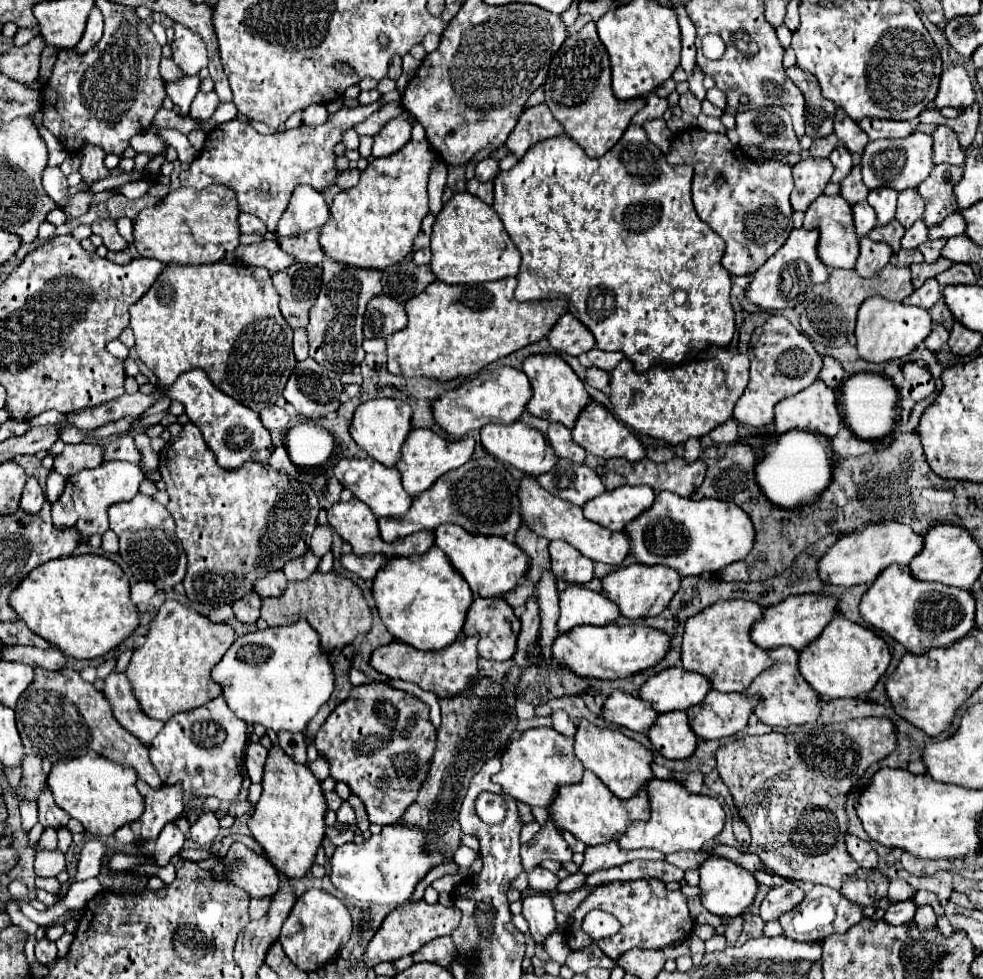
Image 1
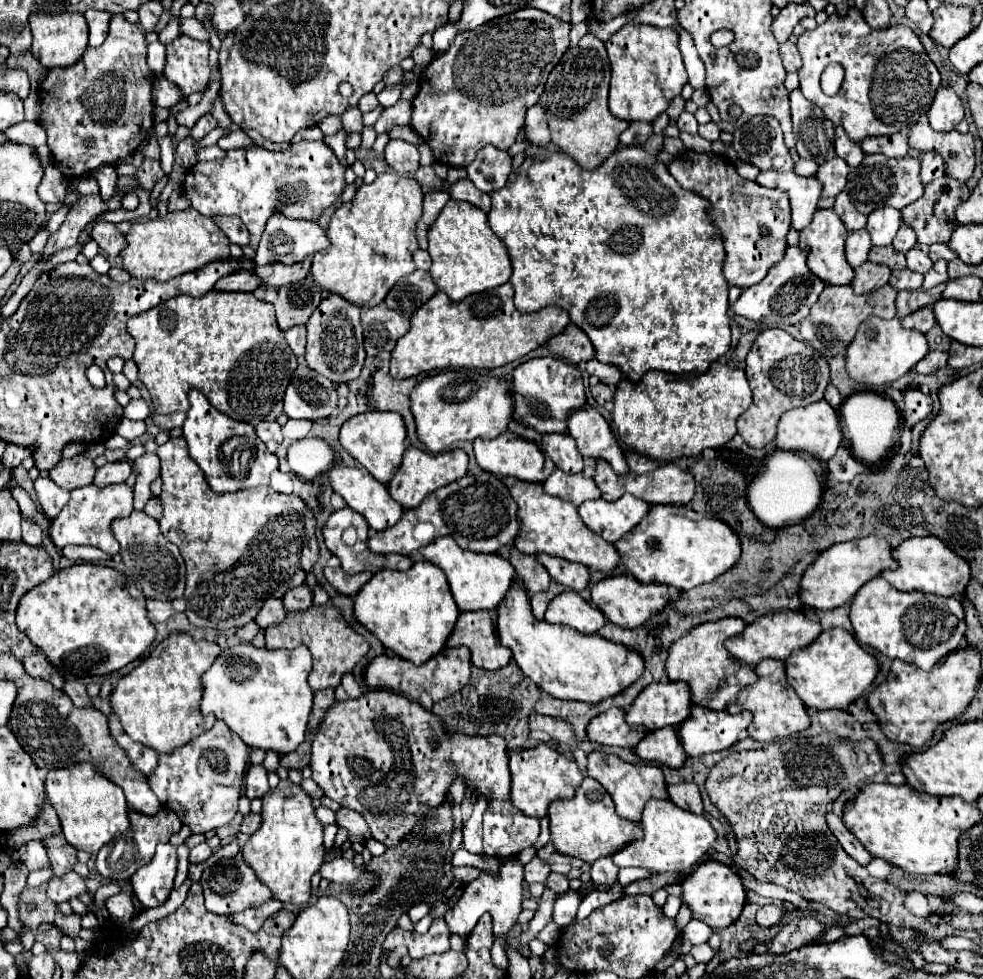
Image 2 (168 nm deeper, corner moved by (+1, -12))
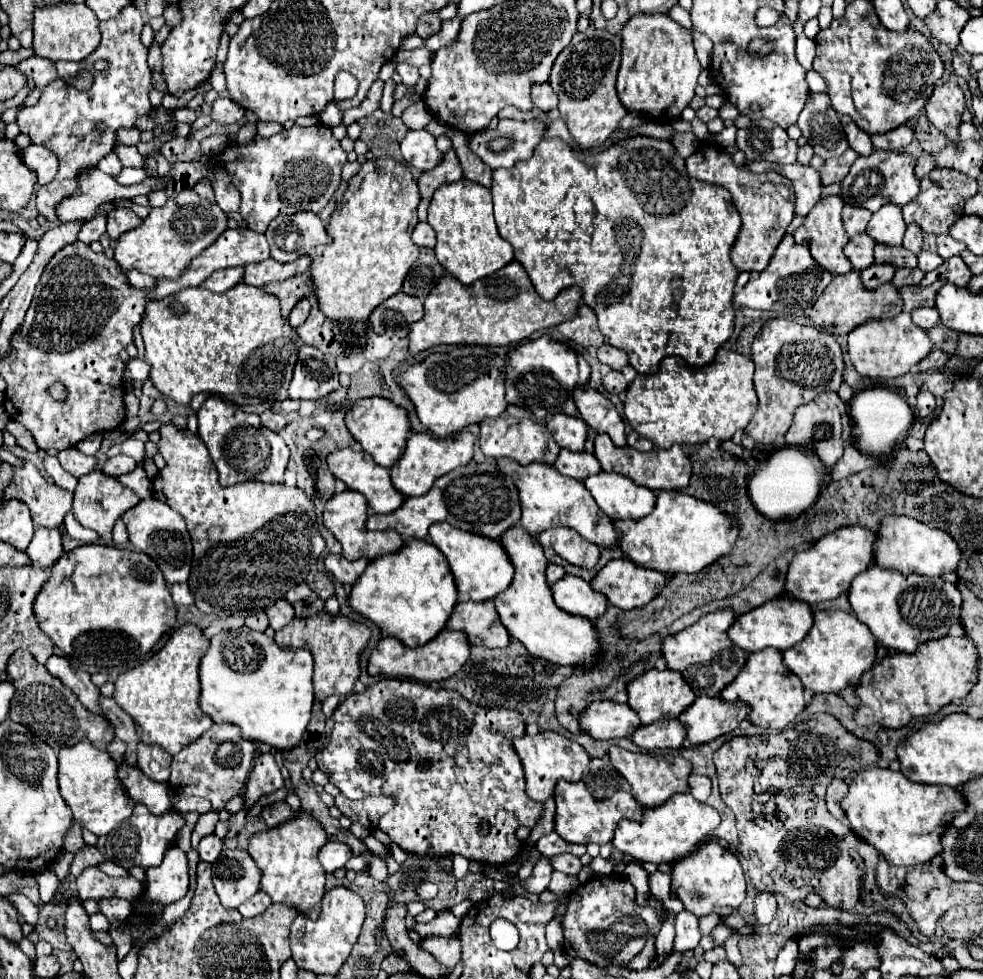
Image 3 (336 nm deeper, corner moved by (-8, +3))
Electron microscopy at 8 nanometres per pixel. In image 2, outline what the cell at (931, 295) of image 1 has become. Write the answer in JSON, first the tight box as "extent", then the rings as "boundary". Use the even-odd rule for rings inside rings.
{"extent":[901,307,935,333],"boundary":[[[925,307],[925,311],[915,311],[913,315],[907,315],[905,319],[901,319],[901,325],[905,329],[917,329],[921,333],[927,333],[935,325],[935,315],[931,307]]]}

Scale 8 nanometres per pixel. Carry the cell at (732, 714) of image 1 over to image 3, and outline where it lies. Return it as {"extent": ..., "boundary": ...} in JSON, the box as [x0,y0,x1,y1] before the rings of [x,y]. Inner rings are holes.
{"extent":[678,696,748,746],"boundary":[[[698,696],[694,704],[686,712],[682,712],[682,716],[678,716],[678,720],[686,728],[686,738],[690,740],[690,744],[696,746],[736,730],[740,722],[748,718],[748,714],[748,704]]]}

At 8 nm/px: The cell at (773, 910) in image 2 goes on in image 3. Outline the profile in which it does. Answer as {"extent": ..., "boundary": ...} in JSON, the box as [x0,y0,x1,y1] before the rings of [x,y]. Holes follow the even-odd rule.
{"extent":[754,894,776,924],"boundary":[[[758,894],[758,898],[754,900],[754,908],[756,908],[756,916],[758,916],[760,924],[772,922],[776,916],[776,896],[774,894]]]}

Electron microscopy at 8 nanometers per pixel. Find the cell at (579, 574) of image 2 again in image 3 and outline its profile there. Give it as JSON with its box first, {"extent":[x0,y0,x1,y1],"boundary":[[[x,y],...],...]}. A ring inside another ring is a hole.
{"extent":[538,526,600,570],"boundary":[[[556,526],[556,528],[550,528],[546,532],[542,532],[538,536],[538,542],[546,548],[554,548],[554,552],[564,558],[566,562],[574,564],[574,566],[580,566],[584,570],[592,570],[600,558],[600,548],[596,548],[594,544],[582,540],[578,536],[578,532],[570,530],[570,528],[562,528],[562,526]]]}

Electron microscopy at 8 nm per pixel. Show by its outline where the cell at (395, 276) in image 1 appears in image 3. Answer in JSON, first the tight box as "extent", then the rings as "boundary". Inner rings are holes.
{"extent":[402,248,444,300],"boundary":[[[422,248],[418,260],[412,264],[412,268],[410,268],[410,272],[408,272],[406,280],[404,280],[402,292],[424,300],[430,294],[430,290],[438,284],[438,280],[442,276],[444,276],[444,268],[436,260],[434,250]]]}

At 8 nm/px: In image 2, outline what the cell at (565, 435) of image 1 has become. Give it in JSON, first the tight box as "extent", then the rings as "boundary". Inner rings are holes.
{"extent":[541,433,583,473],"boundary":[[[553,433],[553,435],[543,435],[541,449],[553,459],[553,463],[565,471],[565,473],[581,473],[583,469],[583,457],[577,451],[573,437],[569,433]]]}

